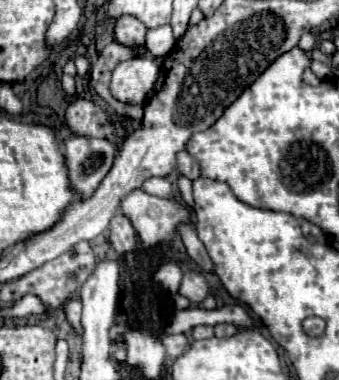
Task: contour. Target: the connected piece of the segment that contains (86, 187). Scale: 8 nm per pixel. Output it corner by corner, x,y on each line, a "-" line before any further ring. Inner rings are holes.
70,134
64,140
64,156
68,158
68,176
72,178
72,186
88,198
112,168
116,148
112,142
102,138

